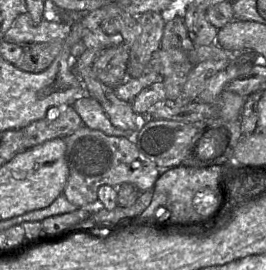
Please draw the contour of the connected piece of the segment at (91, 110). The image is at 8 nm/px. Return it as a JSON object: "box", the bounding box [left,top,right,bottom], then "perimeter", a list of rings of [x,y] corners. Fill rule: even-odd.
{"box":[73,93,134,137],"perimeter":[[[84,93],[77,98],[73,107],[86,127],[102,131],[109,136],[132,137],[134,134],[115,127],[101,104],[93,97]]]}

